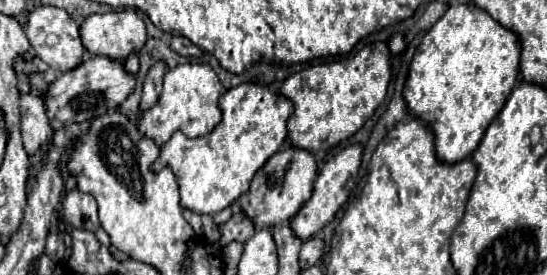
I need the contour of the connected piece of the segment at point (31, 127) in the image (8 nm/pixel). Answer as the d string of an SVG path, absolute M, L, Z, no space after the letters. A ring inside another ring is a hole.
M21 94L19 98L19 108L21 108L21 136L25 150L29 154L37 152L39 146L53 134L49 120L45 116L45 106L41 96L37 94Z

